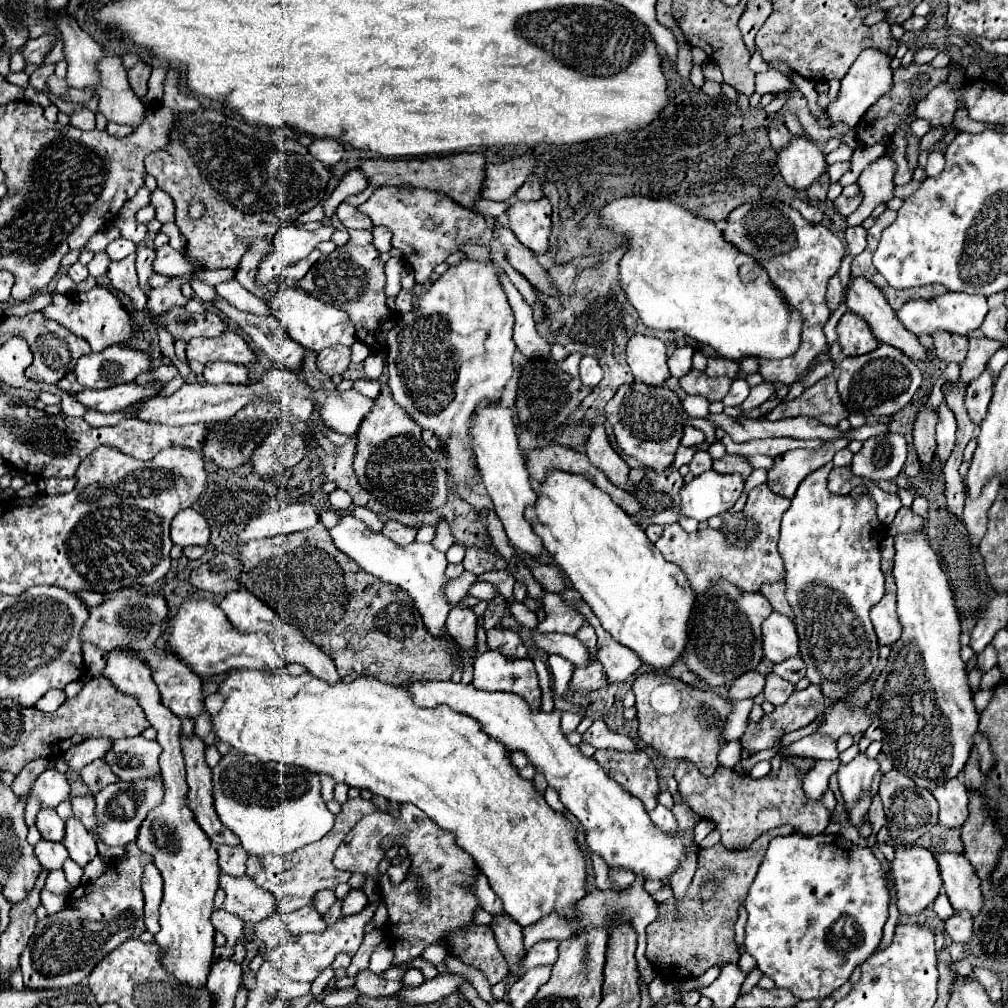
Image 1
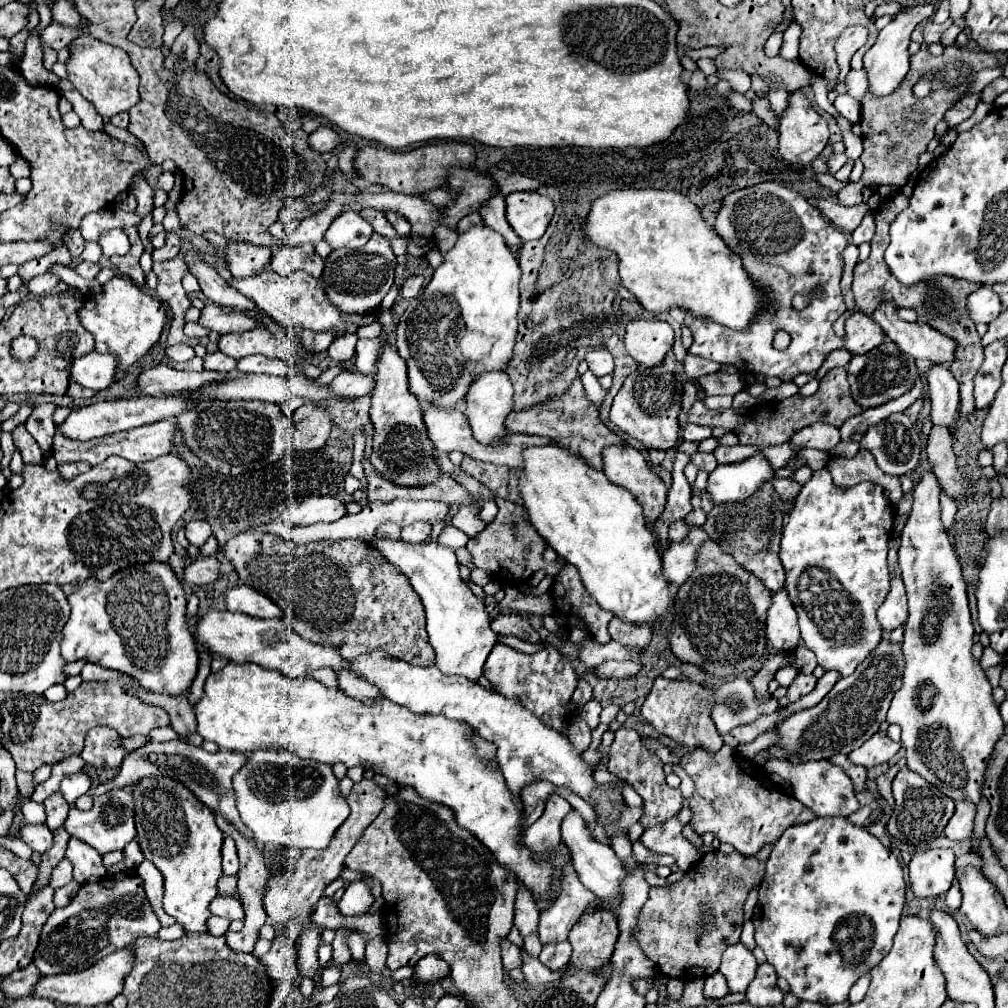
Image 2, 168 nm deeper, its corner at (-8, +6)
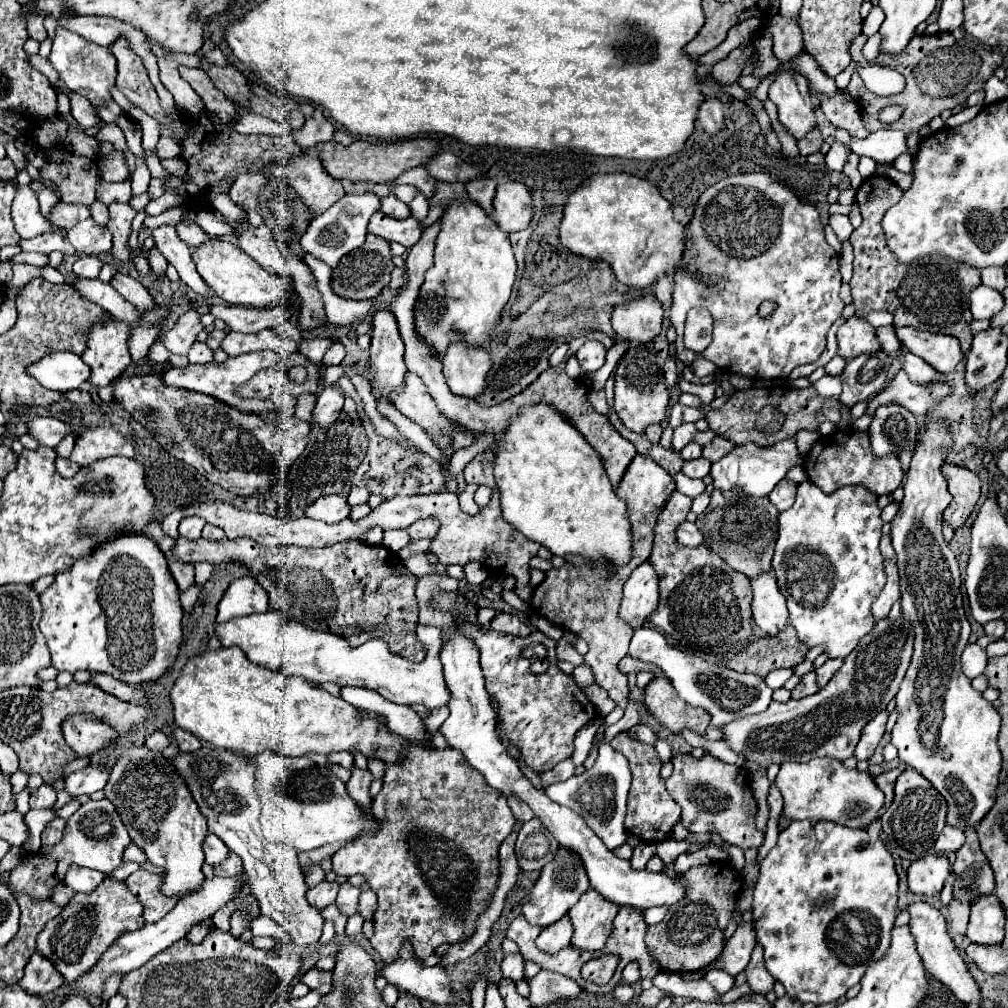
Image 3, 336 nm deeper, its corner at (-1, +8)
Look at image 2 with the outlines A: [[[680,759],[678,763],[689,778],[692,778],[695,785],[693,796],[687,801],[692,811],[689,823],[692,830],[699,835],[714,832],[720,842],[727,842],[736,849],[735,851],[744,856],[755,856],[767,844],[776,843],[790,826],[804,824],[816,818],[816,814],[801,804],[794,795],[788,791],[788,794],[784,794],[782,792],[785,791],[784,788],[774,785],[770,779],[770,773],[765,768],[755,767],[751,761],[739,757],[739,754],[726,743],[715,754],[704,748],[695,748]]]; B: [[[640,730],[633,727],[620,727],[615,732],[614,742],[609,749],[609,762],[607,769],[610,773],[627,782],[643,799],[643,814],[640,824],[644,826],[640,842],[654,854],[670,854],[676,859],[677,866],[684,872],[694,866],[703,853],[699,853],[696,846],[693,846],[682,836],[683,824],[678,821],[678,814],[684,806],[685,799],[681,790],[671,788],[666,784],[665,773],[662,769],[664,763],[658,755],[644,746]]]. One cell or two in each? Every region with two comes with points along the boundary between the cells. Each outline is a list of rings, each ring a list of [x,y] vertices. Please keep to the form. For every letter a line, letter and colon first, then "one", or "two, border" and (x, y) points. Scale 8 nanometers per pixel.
A: one
B: two, border (676, 817), (671, 817), (661, 824), (645, 829)

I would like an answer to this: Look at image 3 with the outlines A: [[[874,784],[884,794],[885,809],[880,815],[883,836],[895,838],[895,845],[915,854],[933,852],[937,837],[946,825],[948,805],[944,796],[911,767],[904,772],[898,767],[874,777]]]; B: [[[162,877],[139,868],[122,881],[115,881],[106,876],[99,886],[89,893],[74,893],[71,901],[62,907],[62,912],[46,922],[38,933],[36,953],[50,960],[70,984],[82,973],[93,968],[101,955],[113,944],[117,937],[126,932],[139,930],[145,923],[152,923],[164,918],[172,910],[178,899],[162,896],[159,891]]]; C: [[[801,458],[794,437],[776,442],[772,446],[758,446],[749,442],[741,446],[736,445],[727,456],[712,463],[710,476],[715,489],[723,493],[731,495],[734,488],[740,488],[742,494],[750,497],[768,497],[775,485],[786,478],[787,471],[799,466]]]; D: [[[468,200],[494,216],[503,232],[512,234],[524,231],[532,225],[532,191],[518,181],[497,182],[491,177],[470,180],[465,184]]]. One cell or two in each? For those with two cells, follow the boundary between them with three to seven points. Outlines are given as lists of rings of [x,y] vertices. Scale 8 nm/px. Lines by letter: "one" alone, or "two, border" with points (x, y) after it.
A: two, border (902, 771), (896, 777), (892, 799), (885, 808)
B: two, border (124, 881), (126, 888), (142, 905), (142, 917), (145, 922)
C: one
D: two, border (498, 182), (492, 199), (494, 215)

